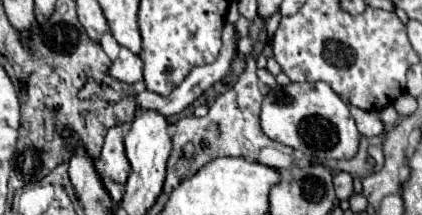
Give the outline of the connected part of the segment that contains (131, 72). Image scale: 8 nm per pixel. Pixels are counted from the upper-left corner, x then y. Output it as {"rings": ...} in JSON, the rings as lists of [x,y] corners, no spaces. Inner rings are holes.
{"rings":[[[121,48],[109,74],[125,84],[139,82],[139,80],[143,80],[143,60],[137,54],[133,54],[131,50]]]}

